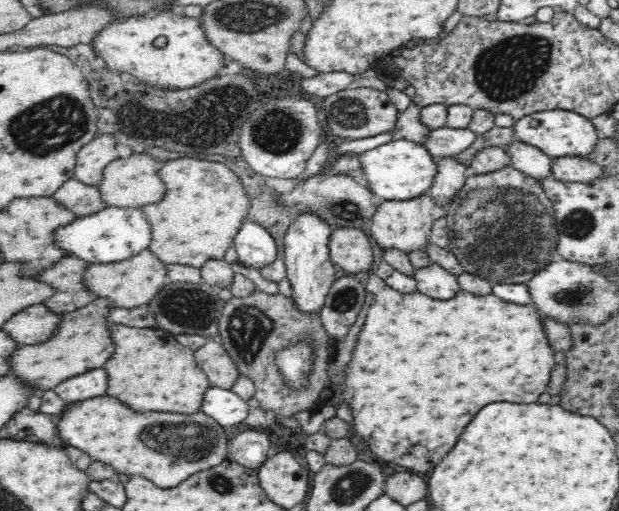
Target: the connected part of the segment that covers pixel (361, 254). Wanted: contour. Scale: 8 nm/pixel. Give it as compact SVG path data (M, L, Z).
M360 228L333 230L330 237L329 253L336 266L341 267L347 275L371 271L373 251L367 234Z

